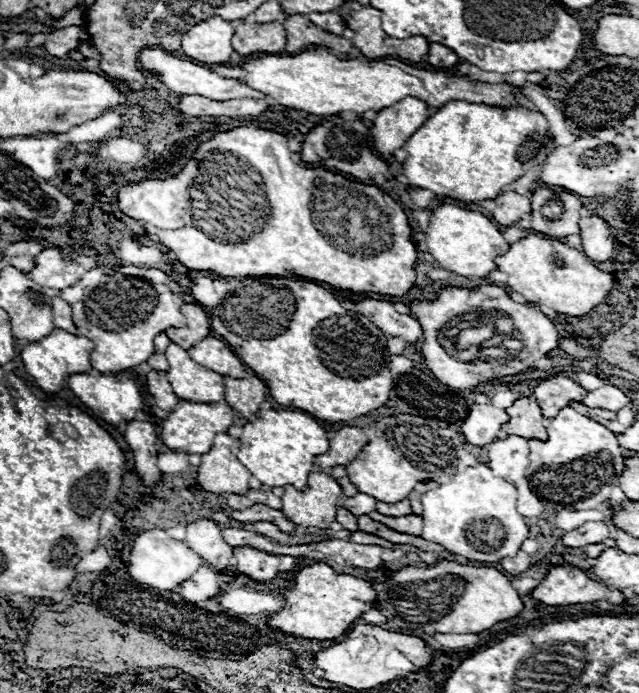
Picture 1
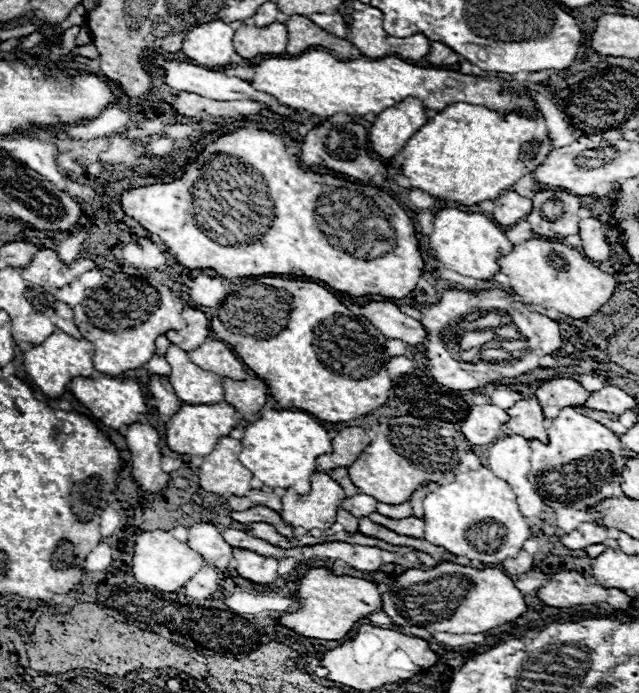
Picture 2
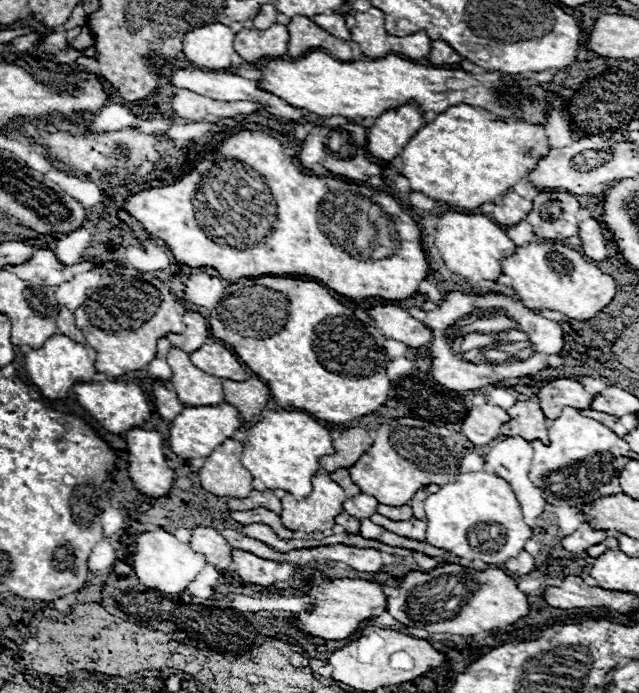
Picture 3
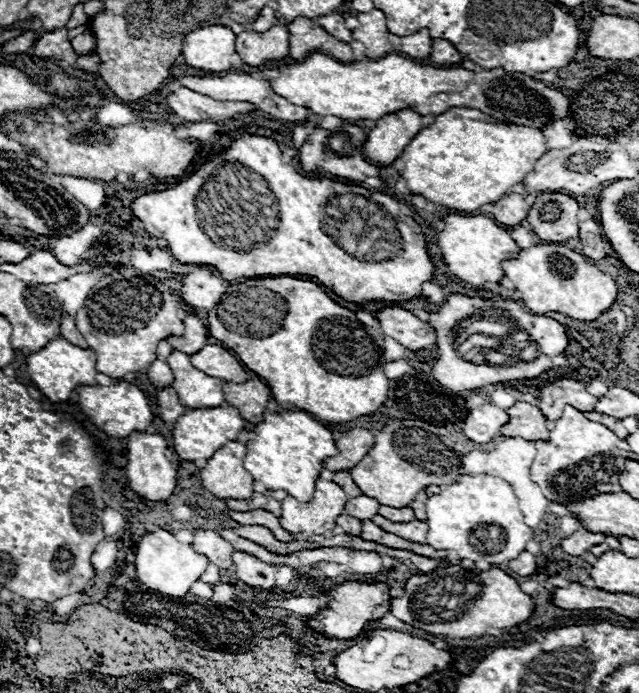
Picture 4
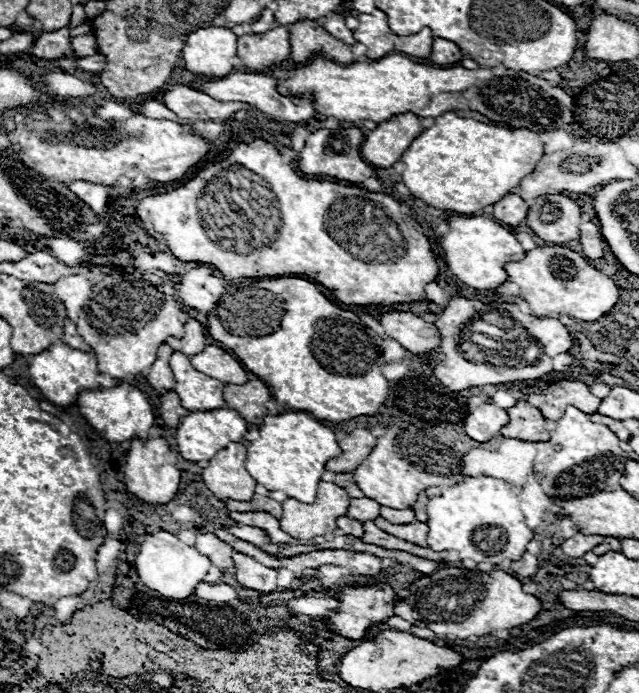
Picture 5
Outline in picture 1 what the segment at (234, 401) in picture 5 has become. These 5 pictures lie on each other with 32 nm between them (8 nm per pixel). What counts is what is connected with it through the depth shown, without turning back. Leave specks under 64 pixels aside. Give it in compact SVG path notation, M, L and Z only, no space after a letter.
M224 376L226 402L234 412L238 412L242 418L250 422L258 418L256 414L260 412L260 404L264 402L266 392L268 392L266 384L256 376L248 376L248 378Z

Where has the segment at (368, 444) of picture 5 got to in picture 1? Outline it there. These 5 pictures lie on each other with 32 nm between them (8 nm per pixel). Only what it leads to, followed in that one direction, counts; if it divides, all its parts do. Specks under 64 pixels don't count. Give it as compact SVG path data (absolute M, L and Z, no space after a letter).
M342 426L330 438L330 452L324 456L316 456L318 468L332 468L332 466L346 466L356 458L356 454L366 446L366 434L356 426Z

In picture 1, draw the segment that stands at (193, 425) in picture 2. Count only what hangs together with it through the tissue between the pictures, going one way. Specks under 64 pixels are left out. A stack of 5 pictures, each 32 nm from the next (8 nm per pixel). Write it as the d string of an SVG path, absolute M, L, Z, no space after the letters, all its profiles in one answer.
M178 400L174 412L166 416L166 420L160 422L160 440L170 450L184 450L188 454L204 454L210 450L214 436L220 432L226 432L236 420L236 412L228 404L208 404L208 402L190 402L190 400Z

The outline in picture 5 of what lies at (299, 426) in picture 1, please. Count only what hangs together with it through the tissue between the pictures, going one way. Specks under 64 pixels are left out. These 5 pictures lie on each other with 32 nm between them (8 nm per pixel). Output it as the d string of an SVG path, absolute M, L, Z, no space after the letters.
M284 412L276 416L266 414L264 424L258 426L258 434L260 438L248 444L246 470L250 476L272 492L282 490L304 504L312 504L316 500L316 486L326 470L326 460L340 456L334 432L308 412Z

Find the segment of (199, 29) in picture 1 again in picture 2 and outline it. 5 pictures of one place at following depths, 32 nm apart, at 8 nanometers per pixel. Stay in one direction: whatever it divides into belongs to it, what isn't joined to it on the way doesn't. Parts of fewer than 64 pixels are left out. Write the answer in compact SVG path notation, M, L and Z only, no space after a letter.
M212 20L186 32L182 40L182 52L198 66L222 68L230 64L230 56L234 54L232 38L234 30L230 28L230 24Z

